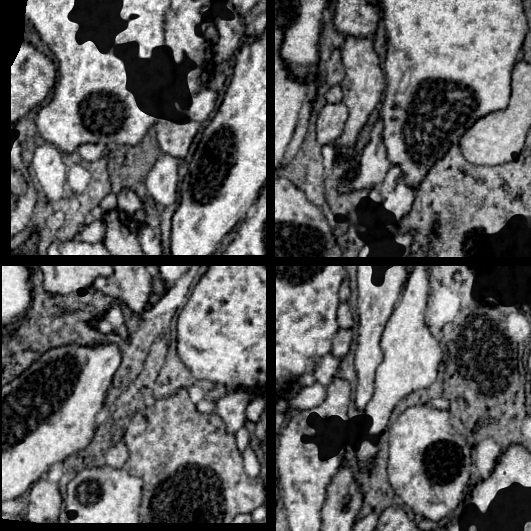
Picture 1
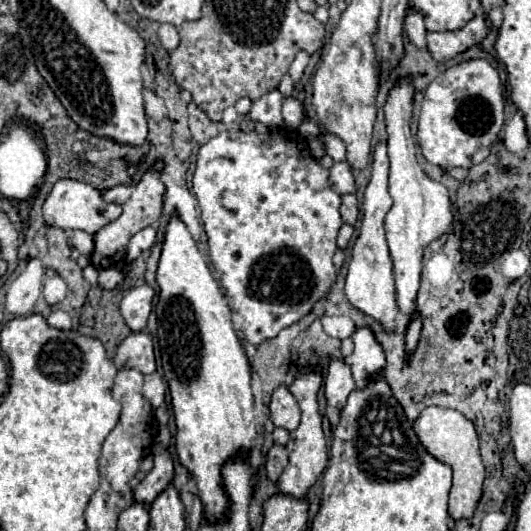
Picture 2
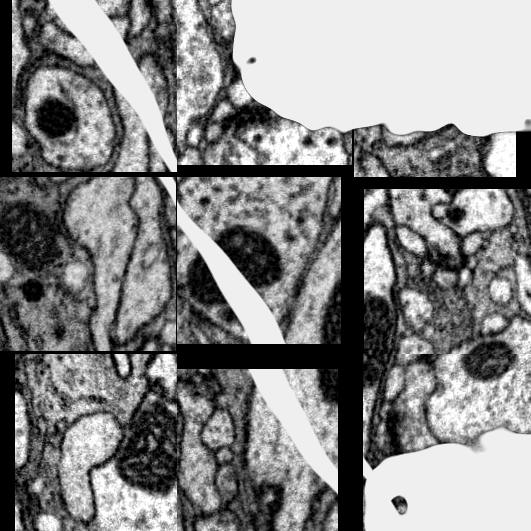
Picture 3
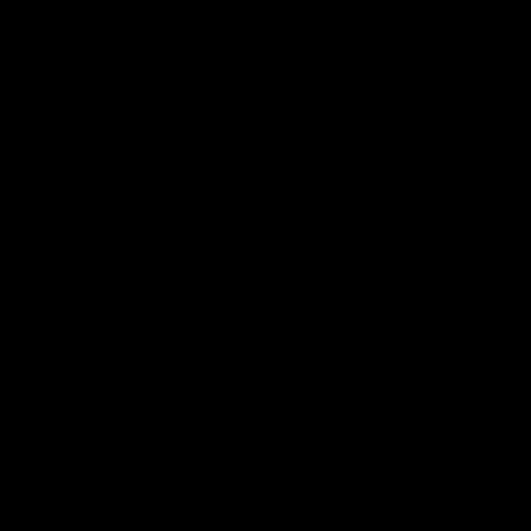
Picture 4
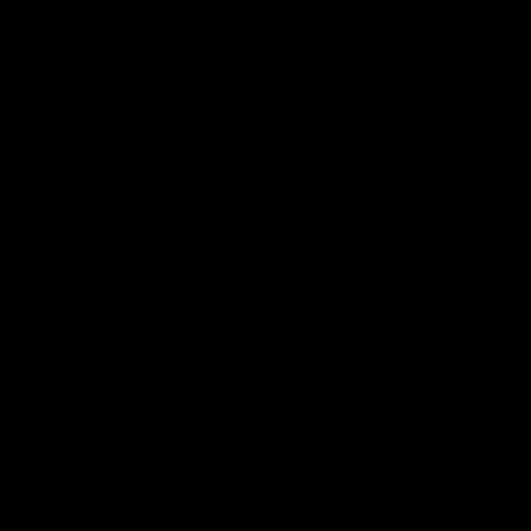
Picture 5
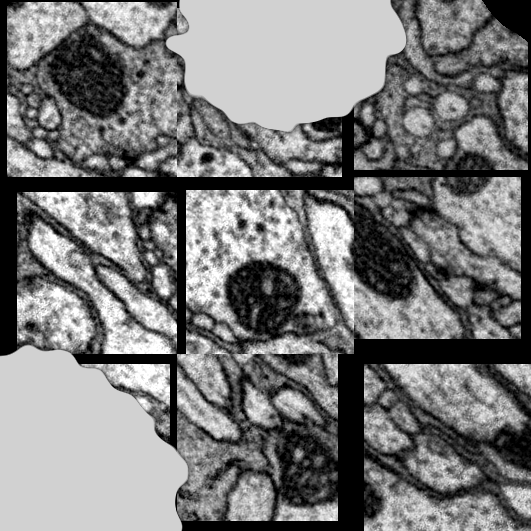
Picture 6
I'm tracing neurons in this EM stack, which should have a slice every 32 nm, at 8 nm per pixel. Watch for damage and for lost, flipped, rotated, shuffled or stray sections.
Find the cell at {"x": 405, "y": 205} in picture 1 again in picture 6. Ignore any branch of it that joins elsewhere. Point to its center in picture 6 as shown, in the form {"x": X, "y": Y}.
{"x": 257, "y": 406}

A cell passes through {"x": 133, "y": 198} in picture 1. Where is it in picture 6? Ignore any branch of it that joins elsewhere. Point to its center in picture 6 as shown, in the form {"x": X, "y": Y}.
{"x": 375, "y": 148}

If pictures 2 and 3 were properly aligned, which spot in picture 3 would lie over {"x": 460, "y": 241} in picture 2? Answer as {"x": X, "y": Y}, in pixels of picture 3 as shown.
{"x": 56, "y": 245}

